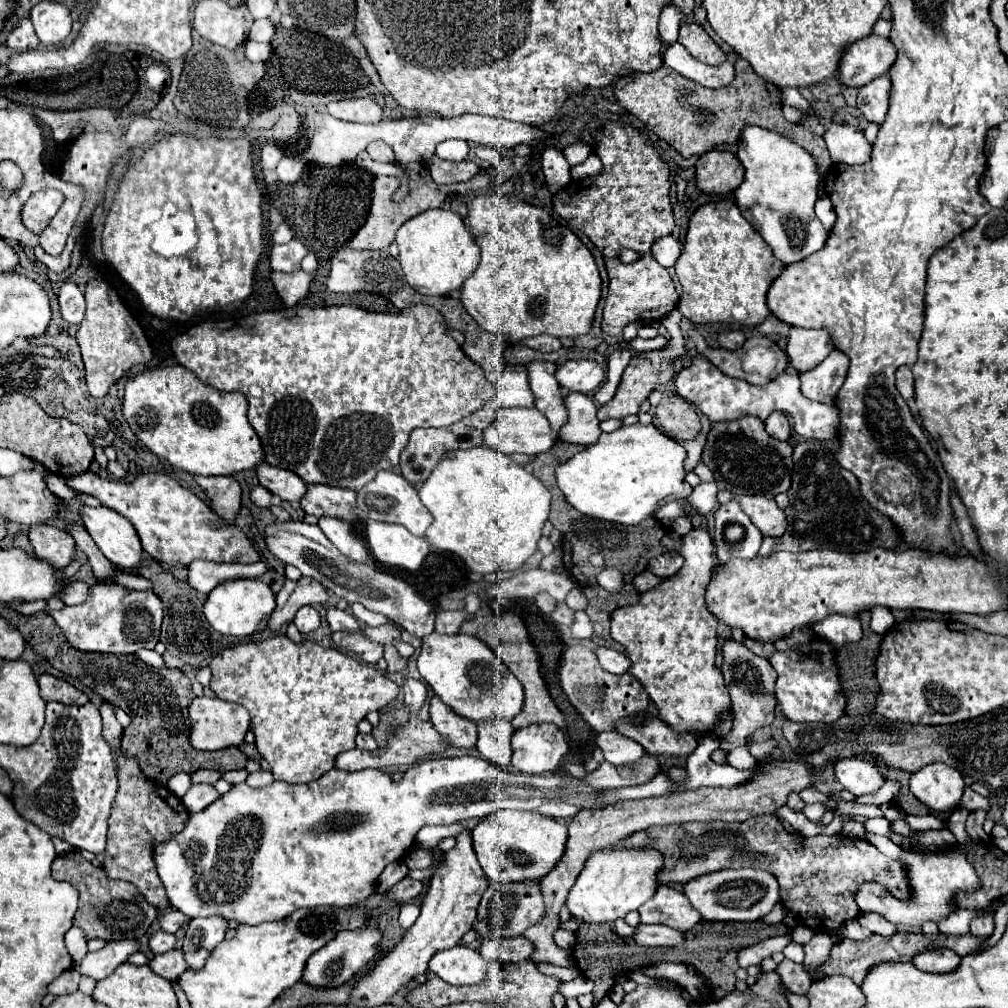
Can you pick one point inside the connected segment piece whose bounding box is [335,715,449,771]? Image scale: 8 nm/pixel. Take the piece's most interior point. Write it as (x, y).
(419, 739)

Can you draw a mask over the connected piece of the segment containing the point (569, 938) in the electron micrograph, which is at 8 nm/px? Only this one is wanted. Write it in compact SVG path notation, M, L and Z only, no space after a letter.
M557 929L553 933L553 939L555 943L561 947L561 949L569 949L575 945L575 933L573 931L565 931L565 929Z

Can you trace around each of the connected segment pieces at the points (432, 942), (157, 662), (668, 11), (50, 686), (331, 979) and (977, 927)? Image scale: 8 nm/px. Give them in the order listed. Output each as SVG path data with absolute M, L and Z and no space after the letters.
M465 831L455 839L457 839L457 847L447 851L445 863L441 863L435 877L431 879L429 891L421 905L419 919L409 931L405 931L405 935L395 943L395 947L375 963L373 969L369 971L361 969L357 973L359 977L355 979L355 985L347 1001L349 1007L377 1007L389 1003L389 999L397 993L399 987L403 987L415 975L427 971L433 953L455 947L461 941L461 937L473 927L473 921L477 917L477 907L481 895L489 885L489 879L485 877L483 869L479 867L479 861L475 859L475 851L471 847L471 833Z
M141 649L141 651L137 651L137 657L151 667L165 667L163 657L159 653L155 653L153 649Z
M667 5L667 7L661 11L659 33L661 33L661 41L663 41L663 43L669 45L671 41L677 41L681 17L683 17L683 13L681 13L679 9L675 9L675 5Z
M39 675L37 681L41 687L41 697L45 701L57 701L65 705L85 705L89 701L83 691L79 691L71 683L57 679L53 675Z
M375 927L357 929L357 931L341 931L333 941L329 941L325 947L321 947L317 953L313 953L307 961L305 973L301 981L313 987L339 987L345 985L355 977L355 973L365 967L373 955L377 953L377 947L381 943L381 933Z
M989 913L989 915L981 917L981 919L973 919L971 921L971 935L975 935L975 937L989 937L993 933L993 927L995 927L993 915Z

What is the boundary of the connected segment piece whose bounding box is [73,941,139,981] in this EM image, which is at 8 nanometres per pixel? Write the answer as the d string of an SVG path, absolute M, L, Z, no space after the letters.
M109 941L101 951L95 953L87 953L85 959L81 959L79 963L75 963L73 967L87 977L93 977L95 981L105 979L113 973L113 969L117 965L121 965L131 953L139 951L139 943L137 941Z

